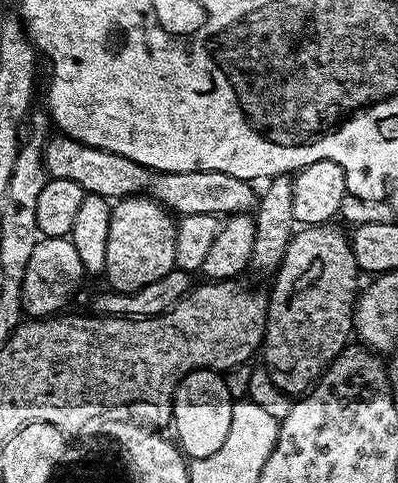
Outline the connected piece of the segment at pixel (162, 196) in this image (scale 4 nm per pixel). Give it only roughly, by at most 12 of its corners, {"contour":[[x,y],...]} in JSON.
{"contour":[[63,135],[51,178],[107,199],[143,195],[180,217],[251,214],[253,182],[163,173]]}

